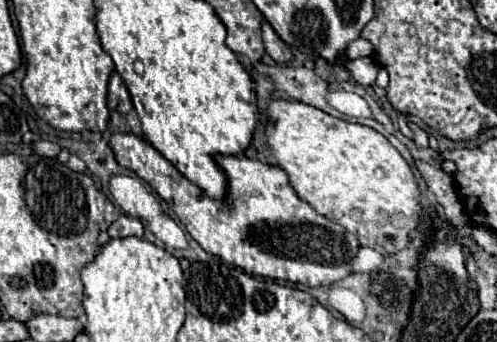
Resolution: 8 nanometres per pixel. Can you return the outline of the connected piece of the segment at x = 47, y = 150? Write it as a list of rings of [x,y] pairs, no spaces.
[[[40,140],[32,144],[34,152],[43,157],[55,158],[61,147],[57,143]]]

